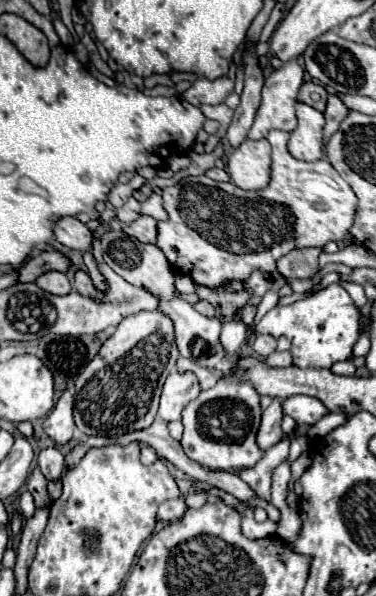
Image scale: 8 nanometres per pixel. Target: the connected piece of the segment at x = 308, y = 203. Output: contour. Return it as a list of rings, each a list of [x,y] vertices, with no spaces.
[[[269,132],[271,144],[271,179],[259,192],[245,192],[231,182],[215,182],[207,176],[187,176],[179,184],[163,190],[163,206],[169,222],[159,222],[157,246],[167,256],[173,272],[187,274],[195,284],[205,284],[211,290],[223,286],[225,280],[247,280],[255,270],[275,272],[275,262],[293,248],[321,248],[331,240],[345,240],[357,210],[357,196],[351,186],[325,160],[299,162],[287,152],[287,132]]]

